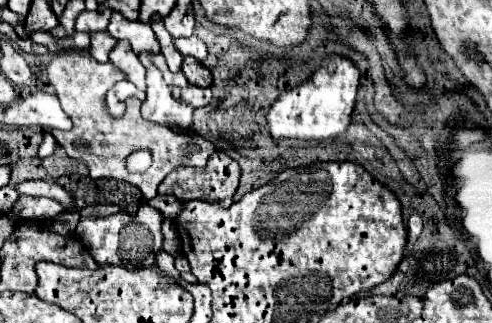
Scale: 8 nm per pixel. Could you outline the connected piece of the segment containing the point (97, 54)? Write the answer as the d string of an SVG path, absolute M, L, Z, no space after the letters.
M93 32L91 34L91 44L89 44L89 54L99 60L99 62L107 62L109 60L109 48L113 48L117 40L113 40L111 34L107 32Z

